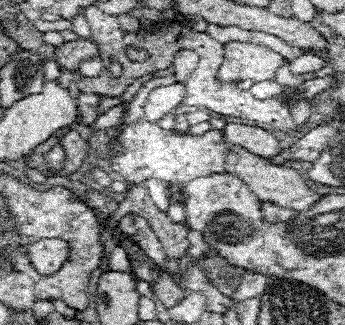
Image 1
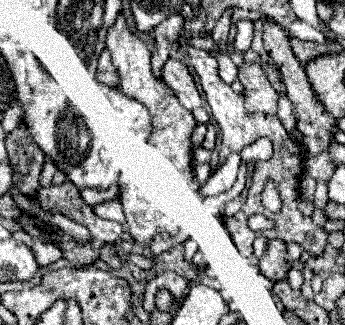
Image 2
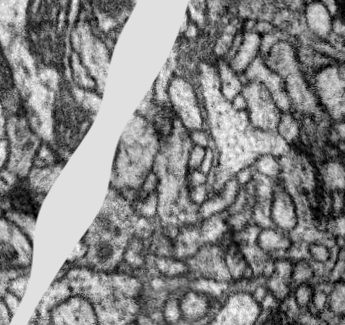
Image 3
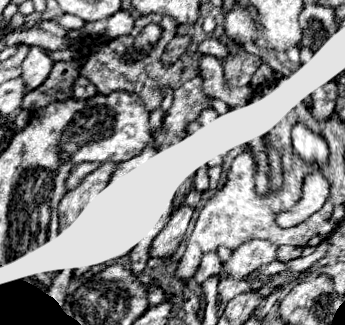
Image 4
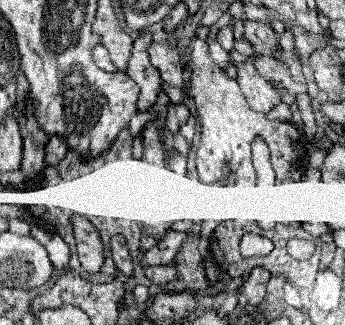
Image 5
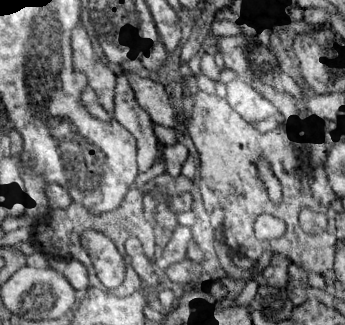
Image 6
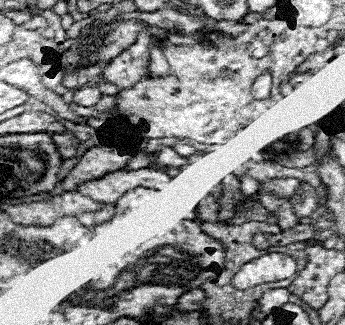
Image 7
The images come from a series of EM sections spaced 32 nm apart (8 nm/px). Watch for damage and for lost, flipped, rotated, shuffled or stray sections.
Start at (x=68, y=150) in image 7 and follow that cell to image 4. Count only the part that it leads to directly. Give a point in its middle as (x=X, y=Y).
(x=156, y=295)

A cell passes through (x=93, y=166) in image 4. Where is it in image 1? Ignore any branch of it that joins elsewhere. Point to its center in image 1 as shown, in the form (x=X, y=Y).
(x=271, y=212)

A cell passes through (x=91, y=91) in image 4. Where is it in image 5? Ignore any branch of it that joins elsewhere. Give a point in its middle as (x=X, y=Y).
(x=56, y=151)

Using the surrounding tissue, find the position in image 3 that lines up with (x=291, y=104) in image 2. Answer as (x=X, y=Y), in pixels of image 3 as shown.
(x=291, y=114)

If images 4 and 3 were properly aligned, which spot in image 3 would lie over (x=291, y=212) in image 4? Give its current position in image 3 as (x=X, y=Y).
(x=270, y=179)

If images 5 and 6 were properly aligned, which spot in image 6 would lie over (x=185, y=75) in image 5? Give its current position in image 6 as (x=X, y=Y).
(x=176, y=112)

